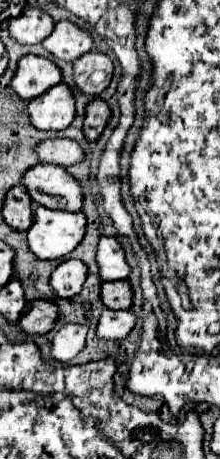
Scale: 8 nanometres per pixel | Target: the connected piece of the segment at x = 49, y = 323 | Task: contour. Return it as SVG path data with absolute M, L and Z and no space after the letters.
M32 300L26 302L22 310L22 318L18 320L18 328L24 334L46 334L52 330L54 320L58 316L58 310L48 300Z

